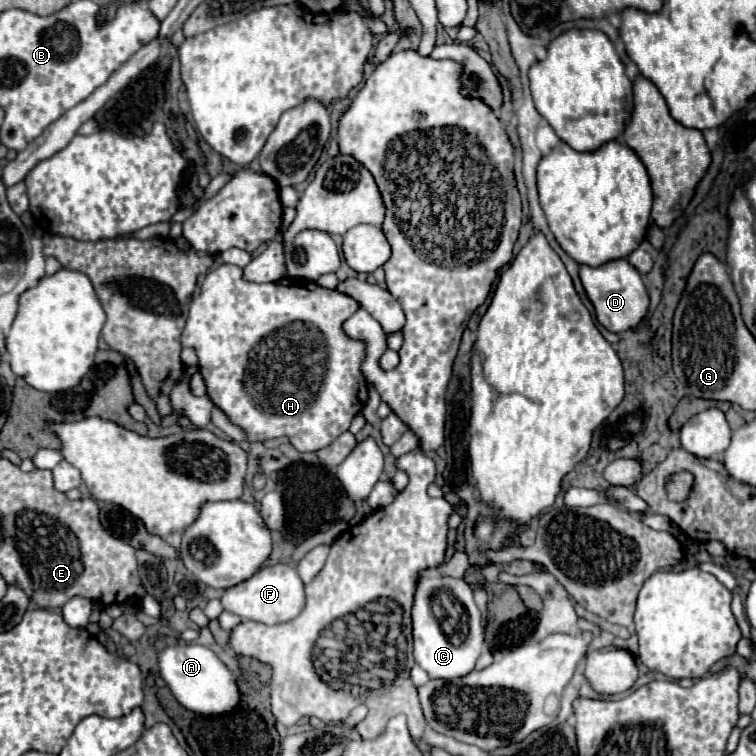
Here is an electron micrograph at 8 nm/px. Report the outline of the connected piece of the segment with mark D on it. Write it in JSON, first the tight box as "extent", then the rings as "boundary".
{"extent":[580,259,648,333],"boundary":[[[626,259],[610,261],[602,267],[588,267],[580,265],[580,279],[584,285],[584,291],[588,299],[594,305],[594,313],[600,325],[604,325],[612,333],[622,333],[628,329],[634,329],[648,311],[648,293],[642,283],[642,275],[630,267]]]}

